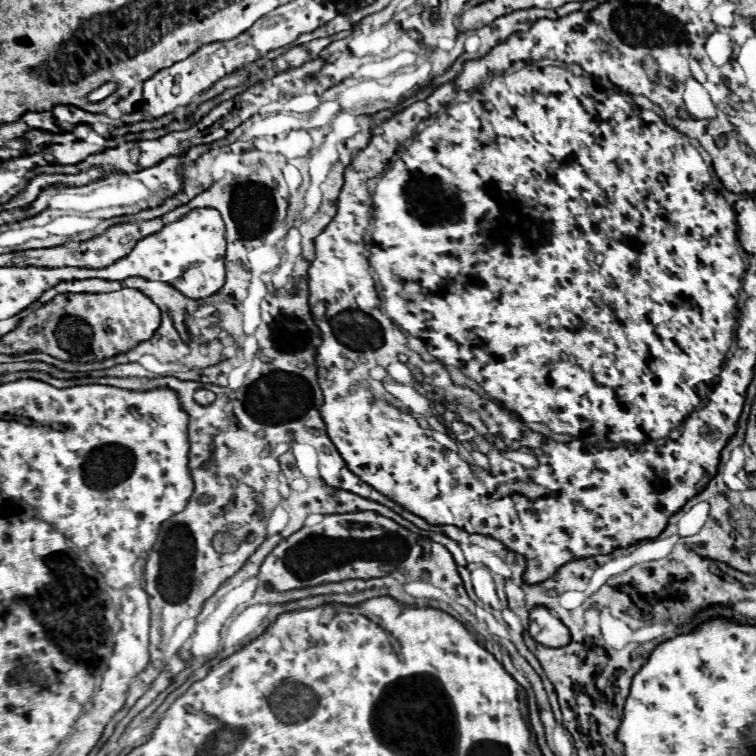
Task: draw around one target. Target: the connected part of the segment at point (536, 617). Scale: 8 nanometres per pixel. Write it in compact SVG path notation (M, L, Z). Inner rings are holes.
M536 606L530 612L530 636L548 648L562 648L570 644L570 630L562 624L560 618L554 616L554 612L546 610L544 606Z

